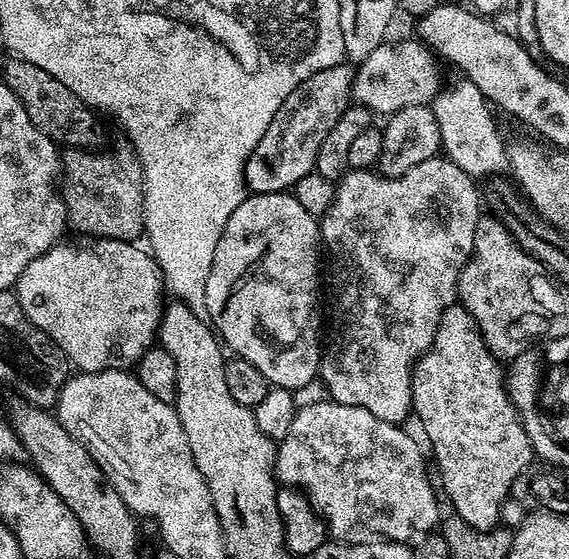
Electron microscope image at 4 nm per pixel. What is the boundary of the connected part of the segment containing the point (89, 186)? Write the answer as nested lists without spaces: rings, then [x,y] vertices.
[[[129,146],[118,148],[115,152],[103,150],[70,150],[60,160],[60,191],[66,207],[66,222],[71,229],[82,232],[86,238],[103,240],[137,241],[144,232],[144,213],[142,210],[142,167]]]

